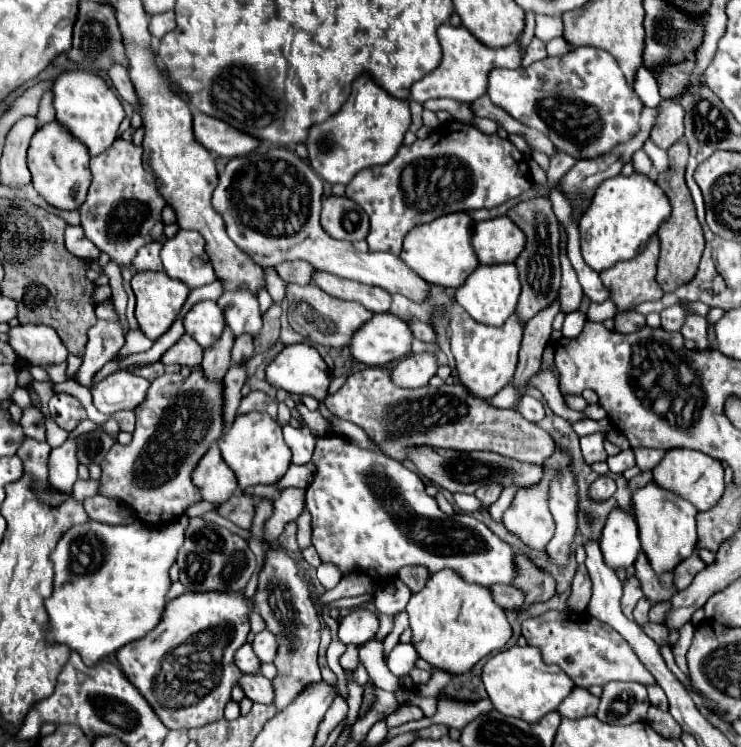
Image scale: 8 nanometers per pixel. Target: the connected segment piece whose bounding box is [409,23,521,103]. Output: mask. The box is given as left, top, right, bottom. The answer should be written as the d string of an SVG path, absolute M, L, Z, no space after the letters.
M443 23L437 29L439 43L443 47L443 61L441 65L427 73L423 79L411 85L411 99L417 103L423 103L427 99L437 99L437 97L449 97L455 101L465 101L473 103L475 99L487 95L487 85L489 85L489 73L495 67L519 67L521 65L521 55L519 55L519 45L509 45L509 47L499 47L499 49L489 49L483 43L479 43L465 27L451 27L449 23Z

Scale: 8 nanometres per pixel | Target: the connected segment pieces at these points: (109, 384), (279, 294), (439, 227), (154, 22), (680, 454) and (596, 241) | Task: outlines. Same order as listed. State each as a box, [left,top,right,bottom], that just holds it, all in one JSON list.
[[91,371,151,413],[263,267,287,299],[399,213,479,289],[149,11,175,39],[653,449,725,511],[579,175,671,273]]

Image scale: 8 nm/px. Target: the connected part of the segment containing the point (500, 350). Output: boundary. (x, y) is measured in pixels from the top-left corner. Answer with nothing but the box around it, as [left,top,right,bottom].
[451,313,523,397]

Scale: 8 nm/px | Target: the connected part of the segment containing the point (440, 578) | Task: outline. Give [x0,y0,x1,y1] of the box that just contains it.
[407,569,511,675]

